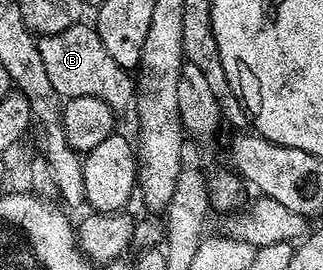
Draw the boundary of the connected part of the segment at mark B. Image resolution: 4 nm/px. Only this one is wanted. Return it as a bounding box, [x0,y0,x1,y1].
[38,23,136,109]

